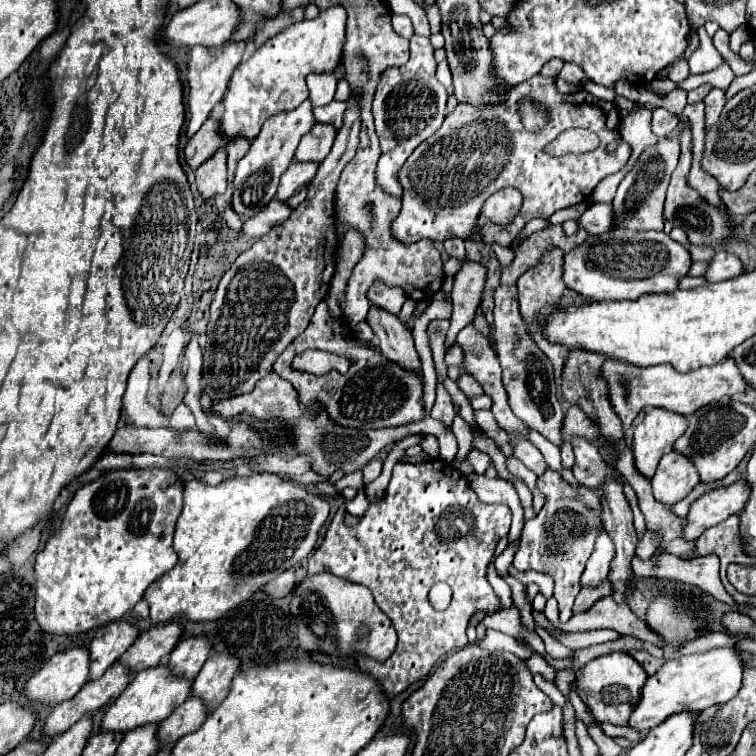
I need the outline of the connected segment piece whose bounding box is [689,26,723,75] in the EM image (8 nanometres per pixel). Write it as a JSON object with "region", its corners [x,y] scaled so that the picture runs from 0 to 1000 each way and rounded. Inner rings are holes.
{"region":[[[927,34],[922,40],[925,52],[927,52],[927,60],[925,60],[925,65],[914,73],[914,78],[911,78],[911,94],[919,99],[919,97],[935,97],[935,94],[940,94],[940,91],[946,91],[946,89],[951,89],[954,86],[954,73],[948,70],[948,65],[943,62],[943,57],[940,57],[940,49],[935,45],[933,36]]]}

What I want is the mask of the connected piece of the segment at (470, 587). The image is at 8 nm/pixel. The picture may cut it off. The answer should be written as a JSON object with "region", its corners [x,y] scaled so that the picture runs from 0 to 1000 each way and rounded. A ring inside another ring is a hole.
{"region":[[[560,610],[549,615],[525,612],[520,618],[509,655],[488,665],[488,673],[470,697],[456,694],[456,665],[448,668],[427,718],[409,737],[406,761],[414,763],[435,755],[446,763],[491,779],[496,798],[517,819],[528,840],[520,866],[509,874],[512,888],[493,888],[493,882],[483,882],[483,888],[491,888],[491,893],[507,901],[515,922],[522,922],[549,901],[562,898],[591,864],[615,856],[618,827],[628,811],[639,808],[649,813],[655,808],[663,808],[663,795],[644,771],[642,758],[657,716],[660,710],[673,705],[673,694],[676,673],[671,668],[636,665],[620,644],[620,636],[610,631],[610,626],[599,620],[599,615],[586,610]],[[581,769],[589,769],[599,782],[597,800],[589,808],[575,808],[565,792],[567,776]]]}

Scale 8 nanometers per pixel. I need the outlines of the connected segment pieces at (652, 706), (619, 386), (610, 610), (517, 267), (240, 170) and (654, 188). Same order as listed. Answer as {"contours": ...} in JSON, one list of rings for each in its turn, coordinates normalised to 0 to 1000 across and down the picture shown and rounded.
{"contours":[[[[972,856],[943,858],[927,866],[903,866],[898,872],[882,874],[864,896],[853,901],[853,909],[848,911],[848,925],[840,933],[829,954],[829,962],[856,970],[858,964],[874,959],[882,948],[893,943],[903,940],[925,943],[940,933],[967,927],[980,911],[980,896],[983,896],[980,880],[983,880],[980,864]]],[[[800,475],[795,483],[795,496],[803,504],[808,538],[824,557],[824,567],[832,567],[837,554],[856,538],[874,538],[909,552],[922,544],[922,538],[930,538],[954,525],[983,520],[988,515],[970,475],[959,475],[956,480],[927,485],[914,493],[896,493],[890,491],[890,485],[877,480],[856,485],[853,491],[843,491],[843,485],[827,485],[827,480],[811,480],[811,475]]],[[[808,790],[792,792],[779,808],[761,811],[753,824],[742,827],[747,835],[784,835],[784,832],[813,832],[821,840],[835,840],[876,856],[880,845],[861,835],[852,820],[848,820],[832,806],[832,800],[813,800]]],[[[731,298],[726,303],[705,308],[694,321],[689,321],[684,327],[679,348],[673,353],[663,353],[663,372],[665,374],[684,374],[689,361],[694,361],[705,351],[710,351],[718,332],[737,324],[747,335],[747,332],[755,332],[758,327],[763,327],[763,321],[771,321],[776,313],[779,313],[779,308],[774,308],[769,300],[763,303],[761,311],[750,313],[739,298]]],[[[409,134],[398,136],[398,142],[393,142],[388,147],[361,152],[348,163],[343,181],[332,189],[329,202],[316,213],[313,226],[311,226],[311,237],[308,237],[311,250],[308,250],[308,261],[306,261],[306,274],[313,284],[329,290],[329,287],[340,284],[364,261],[369,234],[385,218],[393,189],[398,187],[398,179],[403,179],[403,173],[409,173],[409,168],[414,168],[414,165],[417,165],[414,142]]],[[[874,181],[866,192],[856,194],[843,210],[840,221],[827,231],[827,237],[816,247],[816,258],[811,263],[811,274],[816,279],[816,300],[832,300],[840,306],[877,303],[877,266],[885,245],[885,234],[896,221],[898,210],[898,184],[896,181]]]]}

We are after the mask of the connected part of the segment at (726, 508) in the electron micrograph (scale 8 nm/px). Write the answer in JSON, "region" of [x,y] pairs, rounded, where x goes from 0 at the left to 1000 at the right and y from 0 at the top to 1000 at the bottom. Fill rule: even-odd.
{"region":[[[983,634],[964,644],[951,644],[951,647],[935,649],[914,668],[901,713],[919,716],[938,697],[946,697],[948,692],[959,689],[962,684],[980,679],[983,668],[988,665],[988,657],[991,657],[991,644],[988,644],[988,639],[983,639]]]}

